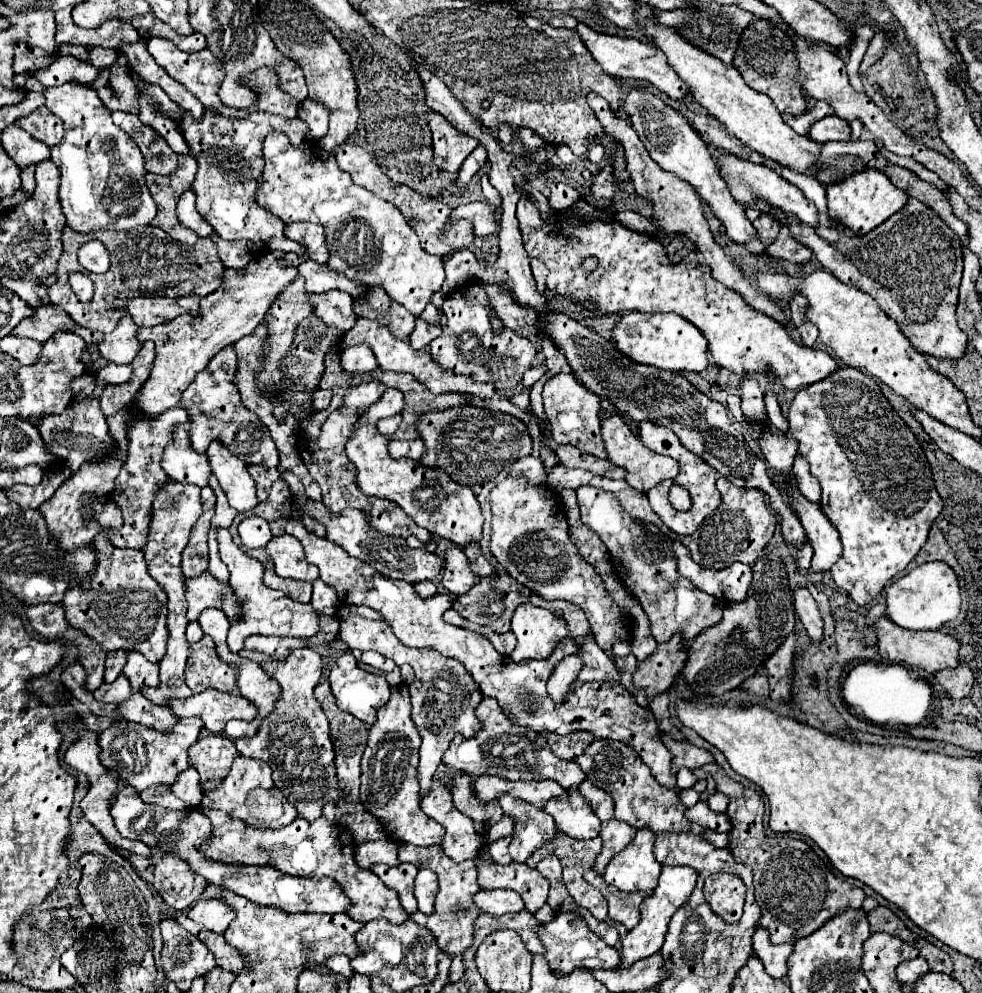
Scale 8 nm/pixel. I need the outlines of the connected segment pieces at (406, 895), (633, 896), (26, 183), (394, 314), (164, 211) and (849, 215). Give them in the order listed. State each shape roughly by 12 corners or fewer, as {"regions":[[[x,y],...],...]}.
{"regions":[[[413,863],[397,867],[375,865],[387,887],[397,891],[409,915],[418,911],[413,881],[419,869]],[[593,869],[585,881],[609,901],[609,919],[633,929],[647,891],[625,893],[607,885]],[[27,165],[21,171],[21,185],[27,195],[35,189],[33,171],[35,165]],[[391,301],[387,323],[393,337],[405,339],[415,327],[415,317]],[[179,157],[171,175],[149,173],[157,203],[151,223],[175,241],[193,245],[199,237],[175,215],[179,195],[193,185],[197,161]],[[881,171],[829,185],[829,217],[851,233],[881,225],[907,203]]]}

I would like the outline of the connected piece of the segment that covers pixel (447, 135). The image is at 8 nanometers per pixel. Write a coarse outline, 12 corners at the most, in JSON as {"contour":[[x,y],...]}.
{"contour":[[429,113],[435,165],[459,169],[479,145],[443,115]]}

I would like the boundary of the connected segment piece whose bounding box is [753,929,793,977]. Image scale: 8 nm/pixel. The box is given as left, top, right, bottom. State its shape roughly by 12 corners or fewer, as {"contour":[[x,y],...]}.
{"contour":[[757,929],[753,951],[771,977],[787,975],[793,945],[771,945],[769,933]]}

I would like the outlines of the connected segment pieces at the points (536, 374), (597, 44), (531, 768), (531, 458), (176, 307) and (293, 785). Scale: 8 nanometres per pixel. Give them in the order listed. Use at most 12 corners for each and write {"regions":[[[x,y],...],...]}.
{"regions":[[[545,365],[531,367],[521,379],[523,389],[529,389],[547,373]],[[575,31],[605,73],[645,79],[671,99],[687,85],[639,39]],[[481,693],[479,733],[455,735],[443,763],[473,779],[555,779],[585,773],[541,733],[515,725]],[[535,455],[515,461],[507,473],[527,477],[531,485],[547,479],[543,463]],[[199,295],[131,297],[133,321],[153,327],[199,309]],[[243,649],[281,685],[255,737],[275,787],[307,821],[341,799],[335,749],[313,689],[321,657]]]}

